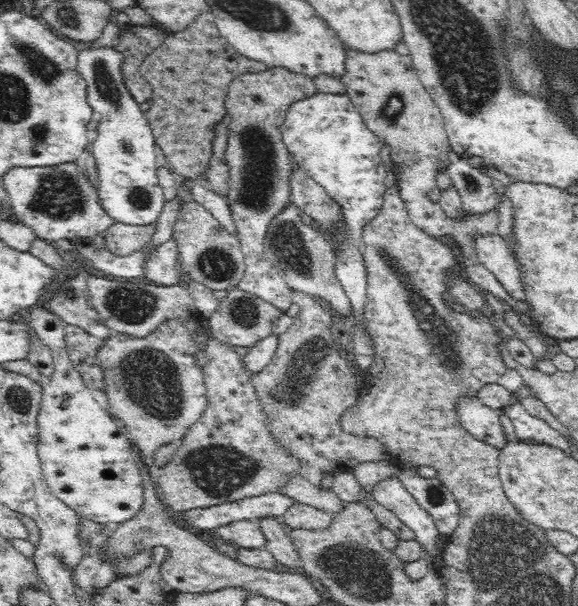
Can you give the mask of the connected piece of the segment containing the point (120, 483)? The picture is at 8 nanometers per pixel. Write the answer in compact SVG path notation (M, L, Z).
M35 308L26 318L26 323L32 323L38 337L50 347L54 359L54 372L50 382L43 386L42 402L38 412L38 442L37 456L41 462L41 471L45 481L62 502L66 503L79 518L84 518L100 525L121 523L131 520L138 514L143 505L144 478L140 464L140 456L134 451L133 441L118 423L114 422L111 413L96 401L92 388L84 384L80 372L75 371L70 364L66 347L64 346L65 323L50 311Z

